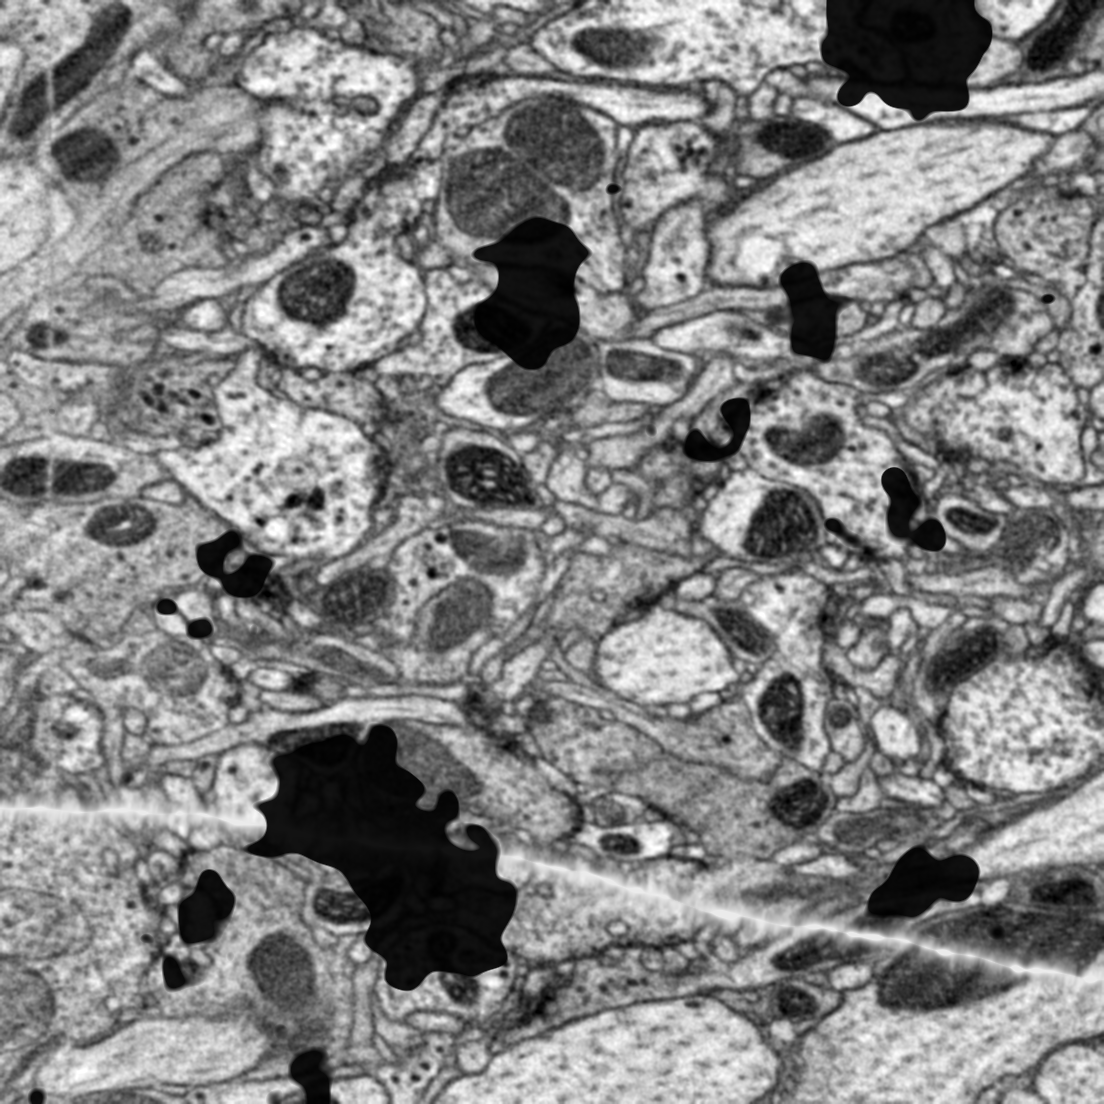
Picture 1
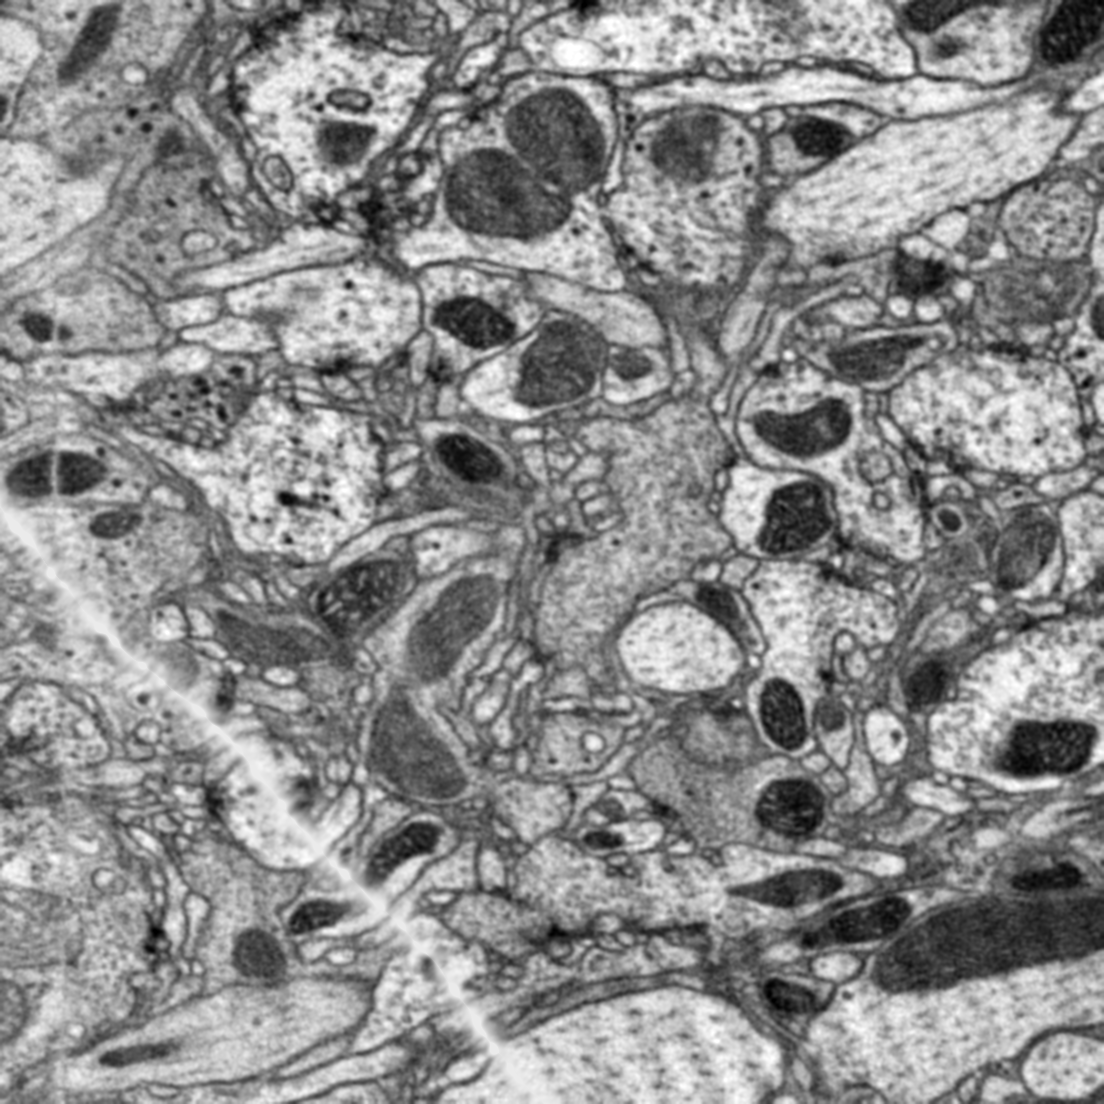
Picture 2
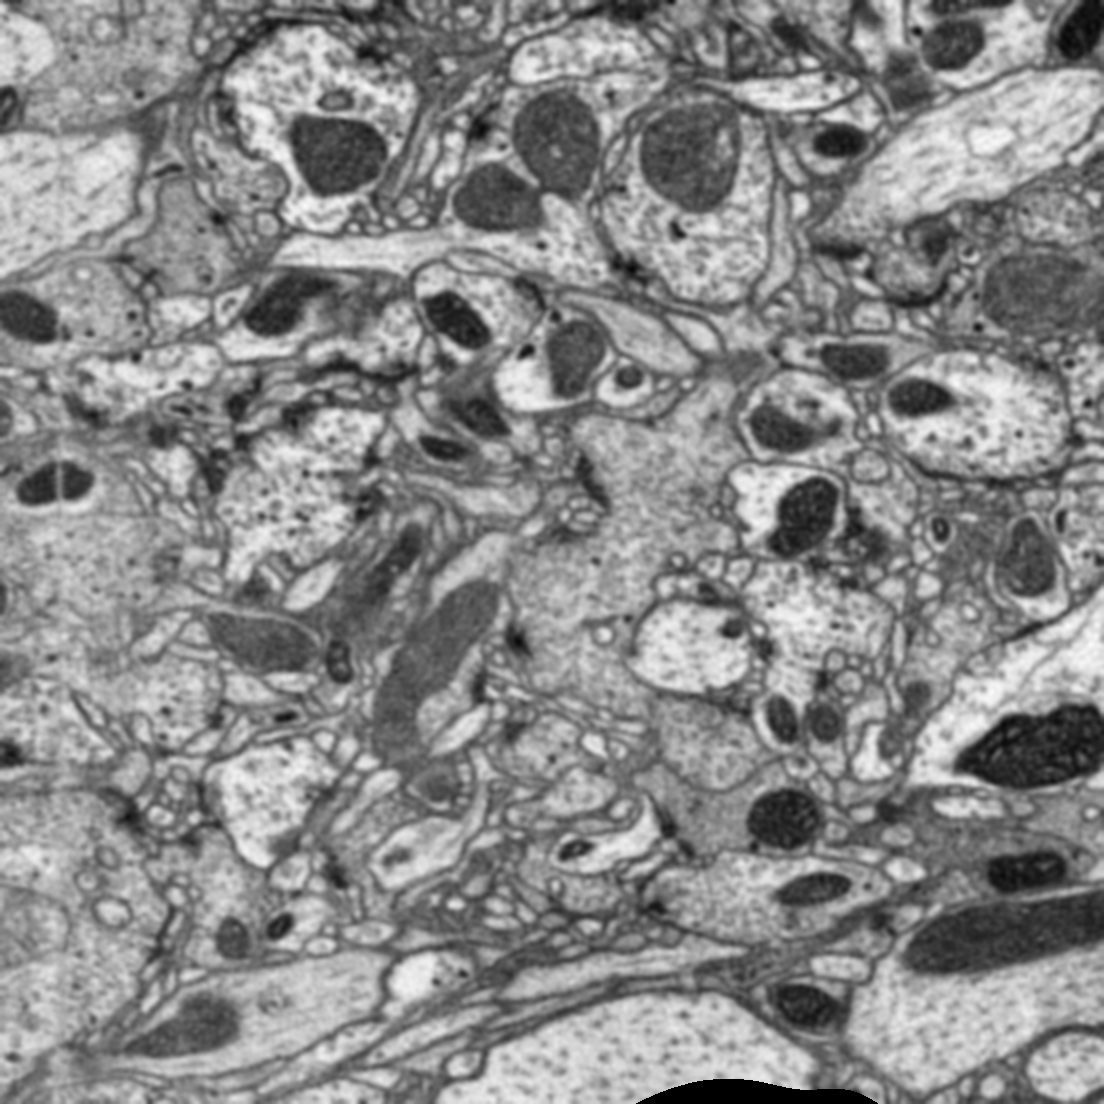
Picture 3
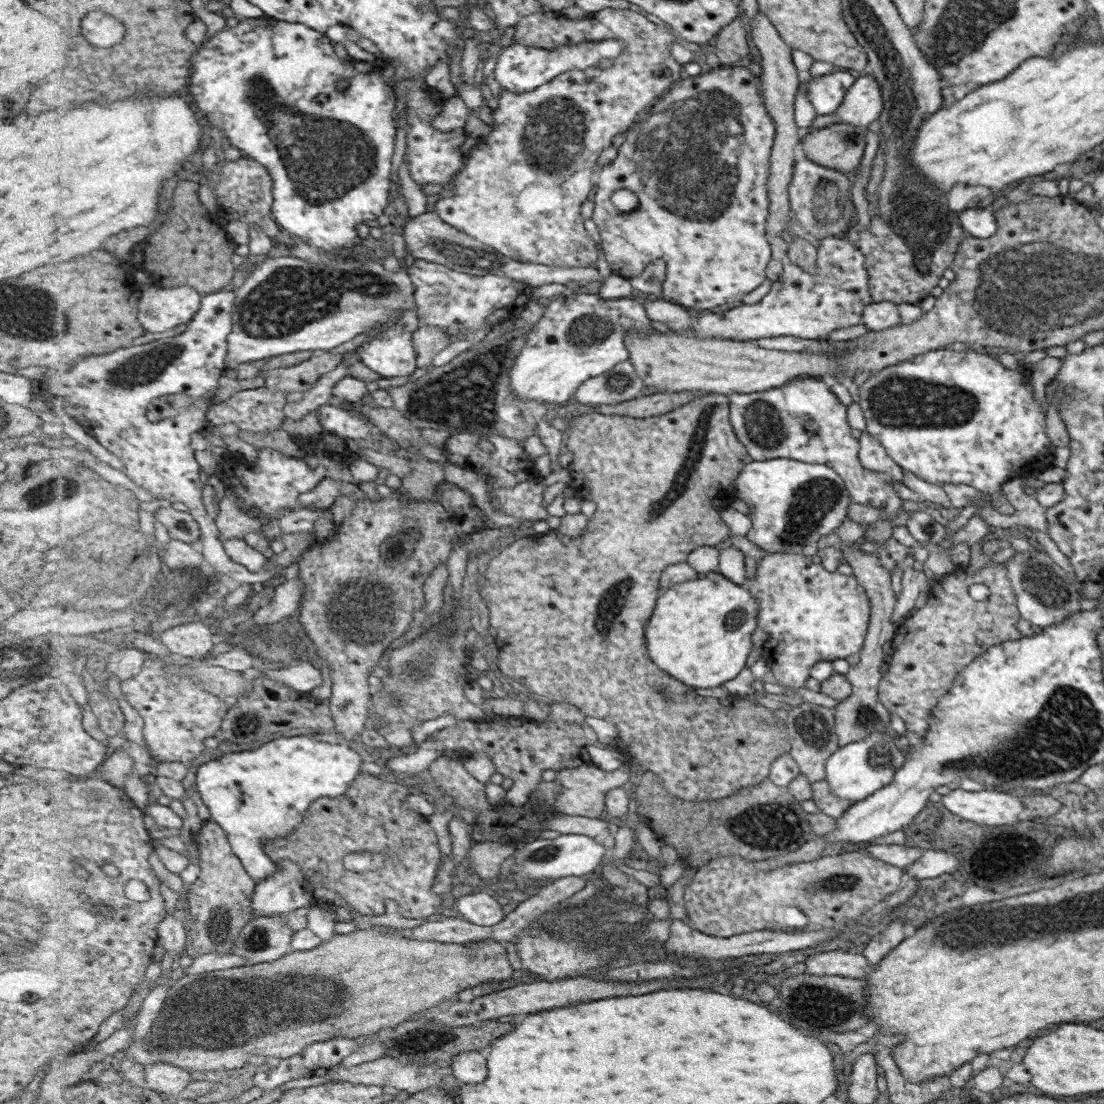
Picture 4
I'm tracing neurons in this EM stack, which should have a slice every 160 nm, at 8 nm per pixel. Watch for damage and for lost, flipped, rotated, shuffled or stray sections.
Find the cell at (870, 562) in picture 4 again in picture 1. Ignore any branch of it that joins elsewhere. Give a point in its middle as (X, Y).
(870, 795)

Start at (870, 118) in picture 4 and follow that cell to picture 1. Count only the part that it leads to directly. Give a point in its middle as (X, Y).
(843, 127)

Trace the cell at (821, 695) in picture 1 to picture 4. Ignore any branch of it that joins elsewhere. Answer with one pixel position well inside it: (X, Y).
(812, 616)

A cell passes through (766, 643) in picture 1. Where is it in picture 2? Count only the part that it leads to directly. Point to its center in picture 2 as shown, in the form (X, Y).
(730, 606)

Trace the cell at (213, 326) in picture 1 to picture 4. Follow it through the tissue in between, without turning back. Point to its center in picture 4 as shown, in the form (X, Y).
(163, 308)

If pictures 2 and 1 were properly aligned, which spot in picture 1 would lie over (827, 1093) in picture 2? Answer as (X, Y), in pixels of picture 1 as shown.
(840, 1099)

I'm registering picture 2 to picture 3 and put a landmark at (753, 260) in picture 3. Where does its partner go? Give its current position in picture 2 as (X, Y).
(749, 255)

